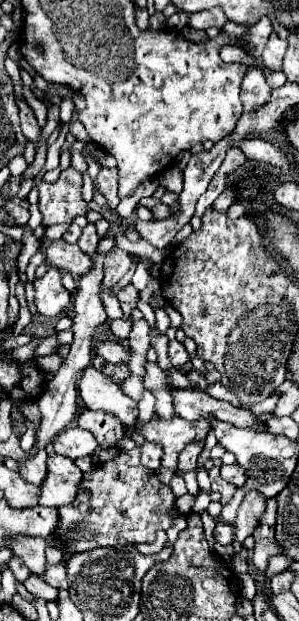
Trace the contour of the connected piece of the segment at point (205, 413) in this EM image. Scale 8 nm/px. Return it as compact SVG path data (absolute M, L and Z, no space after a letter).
M173 389L173 409L179 417L187 421L197 421L203 417L219 417L219 421L233 423L235 427L247 427L257 431L263 423L255 419L255 413L249 413L245 409L235 409L233 405L225 401L217 401L207 393L201 393L197 389Z

